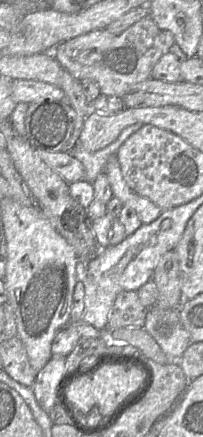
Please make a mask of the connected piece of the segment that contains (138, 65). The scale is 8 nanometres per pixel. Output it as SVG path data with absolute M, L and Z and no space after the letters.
M150 16L118 35L98 29L62 42L52 51L54 59L74 78L94 80L102 94L117 97L131 93L133 85L151 78L152 69L163 54L161 30Z

